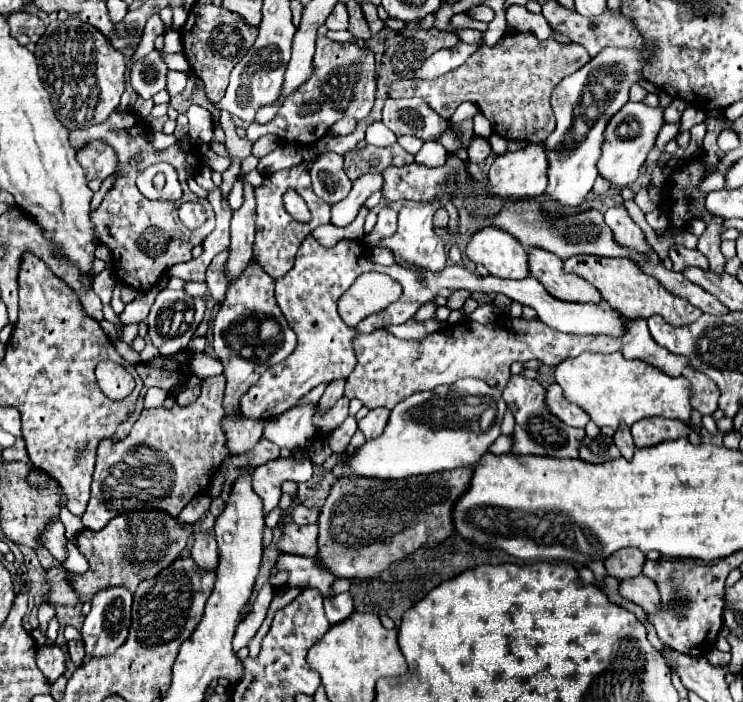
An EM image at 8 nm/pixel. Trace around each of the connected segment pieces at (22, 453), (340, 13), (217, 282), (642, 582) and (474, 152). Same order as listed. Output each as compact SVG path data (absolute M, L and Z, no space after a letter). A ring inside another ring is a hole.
M22 437L16 438L15 445L11 449L3 451L3 463L13 463L13 461L23 461L23 463L31 465L29 457L27 457L25 441Z
M341 1L335 5L333 13L327 17L325 25L327 25L327 29L333 29L333 31L347 29L347 25L349 25L349 17L347 17L347 9L345 9L345 5L343 5Z
M229 249L221 251L207 267L207 287L211 291L213 301L219 305L221 297L225 297L227 291L227 279L225 279L225 259L229 257Z
M639 575L639 577L633 577L633 579L623 579L619 593L621 593L621 597L643 607L643 611L647 615L653 615L653 611L657 611L657 607L661 607L657 583L653 583L645 575Z
M475 135L475 141L469 145L469 161L479 163L479 161L483 161L489 153L491 153L491 145L489 145L489 141L487 141L485 137Z

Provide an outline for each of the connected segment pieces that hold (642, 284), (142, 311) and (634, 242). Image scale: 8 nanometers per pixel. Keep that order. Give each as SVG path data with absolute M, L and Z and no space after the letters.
M575 255L573 259L563 261L565 271L577 273L579 277L587 279L593 287L599 289L603 299L611 305L611 309L619 311L621 315L629 319L639 319L639 317L651 317L651 315L661 315L667 323L681 327L681 325L691 325L697 317L703 315L701 309L685 303L685 299L675 297L673 293L665 291L657 279L647 275L635 261L631 259L609 259L609 257L593 257L593 255Z
M153 289L141 293L135 301L131 301L129 305L125 305L125 309L123 309L123 313L119 315L119 319L121 319L123 323L127 323L127 325L129 325L129 323L145 321L145 319L147 319L147 313L149 313L149 309L151 309L151 305L153 305L153 301L155 301L155 291L153 291Z
M613 205L605 211L605 223L613 229L617 243L633 247L637 251L647 251L645 235L637 227L637 223L629 217L625 205Z

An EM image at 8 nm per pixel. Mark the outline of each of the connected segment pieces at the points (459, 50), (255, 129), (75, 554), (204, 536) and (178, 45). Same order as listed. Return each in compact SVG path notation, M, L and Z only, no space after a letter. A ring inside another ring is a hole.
M459 43L459 45L451 47L451 49L439 49L437 53L433 53L421 65L421 71L417 71L417 77L419 79L429 79L429 77L435 77L435 75L443 75L443 73L447 73L451 69L457 69L477 49L479 49L479 45L467 45L467 43Z
M327 37L317 39L317 51L313 57L313 75L301 85L293 95L289 95L275 115L275 119L267 125L251 123L247 127L247 139L255 143L261 135L273 133L281 137L285 143L311 145L325 131L339 121L341 117L353 117L357 121L365 119L375 101L375 53L367 47L359 47L357 43L337 43ZM317 105L315 111L309 107Z
M67 539L67 543L65 543L65 551L67 551L67 557L65 557L65 561L61 561L61 565L63 565L65 569L73 571L73 573L85 573L89 565L87 565L85 557L77 551L77 547L75 547L73 543L69 543L69 539Z
M197 533L195 535L195 545L191 549L191 559L203 569L211 571L219 563L219 553L217 553L217 541L213 539L211 533Z
M171 29L165 33L165 47L163 47L165 53L175 53L175 51L183 51L183 43L181 43L181 35L179 31Z

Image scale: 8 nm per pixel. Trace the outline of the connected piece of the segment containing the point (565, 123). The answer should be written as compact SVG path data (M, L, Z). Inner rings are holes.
M645 43L641 51L629 51L621 47L605 47L585 67L567 75L551 95L551 107L557 119L555 131L545 139L549 153L549 185L547 193L563 205L581 205L587 193L593 189L597 177L597 159L601 157L601 139L605 135L605 123L629 101L631 85L645 83L643 69L657 51L655 43Z

